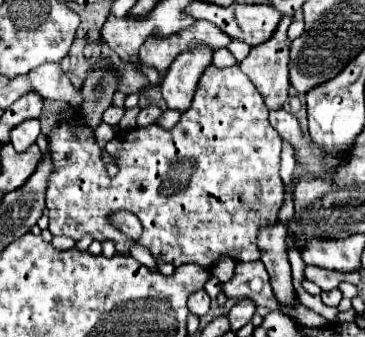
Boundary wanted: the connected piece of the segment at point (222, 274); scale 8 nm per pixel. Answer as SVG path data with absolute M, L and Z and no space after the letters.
M223 256L223 258L219 258L215 262L215 266L211 268L211 272L219 278L219 282L227 282L227 280L231 280L235 276L235 260Z

